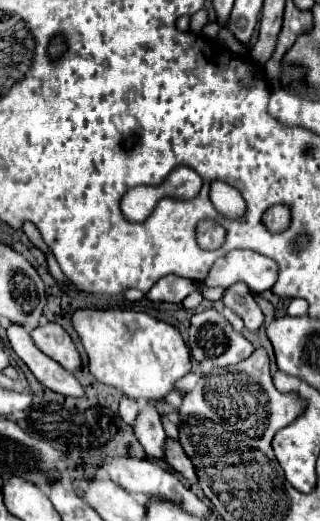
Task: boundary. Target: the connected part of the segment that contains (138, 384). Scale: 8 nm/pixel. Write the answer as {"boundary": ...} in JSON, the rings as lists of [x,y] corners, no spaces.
{"boundary":[[[77,309],[71,317],[75,331],[87,351],[89,357],[89,371],[95,375],[97,381],[117,387],[123,395],[135,401],[161,401],[171,391],[177,391],[175,383],[191,371],[191,355],[189,347],[185,345],[177,327],[157,321],[147,313],[141,311],[121,311],[121,309]]]}

